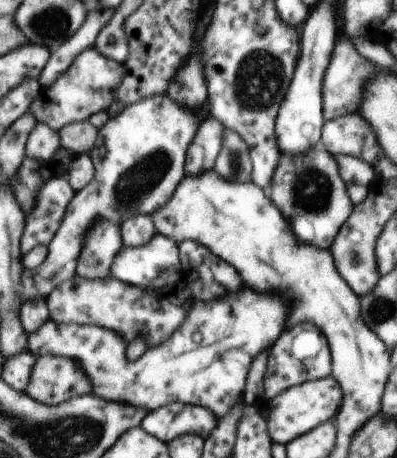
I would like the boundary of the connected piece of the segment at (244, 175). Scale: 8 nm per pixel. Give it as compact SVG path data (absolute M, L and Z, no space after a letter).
M224 128L223 148L212 172L219 173L227 181L252 182L252 169L253 164L246 140L234 130Z

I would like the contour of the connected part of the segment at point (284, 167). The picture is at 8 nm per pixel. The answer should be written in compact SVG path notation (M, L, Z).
M321 145L302 156L280 154L268 195L288 220L296 242L312 244L316 248L330 249L340 227L348 220L354 208L346 184L340 178L338 162Z

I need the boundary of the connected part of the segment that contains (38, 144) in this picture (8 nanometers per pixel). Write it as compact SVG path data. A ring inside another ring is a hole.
M39 122L27 140L26 158L46 162L46 160L55 159L57 150L61 147L59 131Z

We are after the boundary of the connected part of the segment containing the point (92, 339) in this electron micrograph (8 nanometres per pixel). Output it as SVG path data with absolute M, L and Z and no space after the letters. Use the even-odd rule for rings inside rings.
M242 288L238 292L224 294L218 300L210 302L194 302L188 311L187 320L182 327L178 328L164 344L158 344L154 348L147 348L142 358L132 362L127 357L127 346L124 337L119 332L100 325L81 325L78 323L60 323L49 318L29 337L27 350L34 353L36 358L40 356L68 356L74 358L83 366L88 376L93 381L93 394L112 402L122 404L136 404L136 408L154 409L170 404L182 402L194 406L207 408L216 421L224 416L237 405L243 405L243 395L246 393L247 376L252 366L252 360L272 348L280 334L284 331L286 314L290 312L288 300L278 294L266 294L256 292L250 288Z

